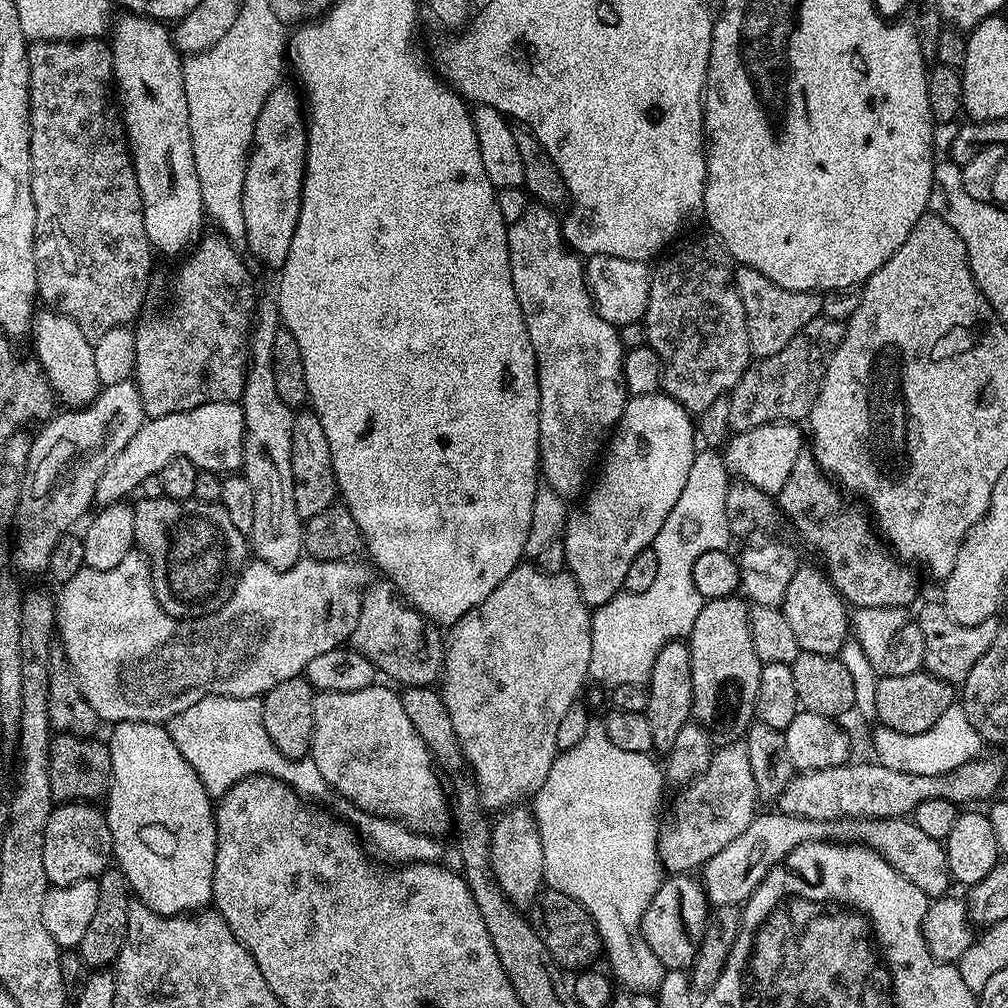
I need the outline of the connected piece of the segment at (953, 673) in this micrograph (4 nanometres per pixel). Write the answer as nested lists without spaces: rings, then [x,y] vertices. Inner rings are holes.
[[[943,603],[924,604],[920,608],[920,617],[915,617],[914,623],[922,630],[922,638],[926,638],[926,656],[923,671],[945,680],[953,686],[963,685],[964,680],[974,670],[974,662],[994,646],[994,638],[998,638],[1001,626],[999,619],[993,618],[986,622],[978,622],[978,626],[962,626],[946,614]]]

